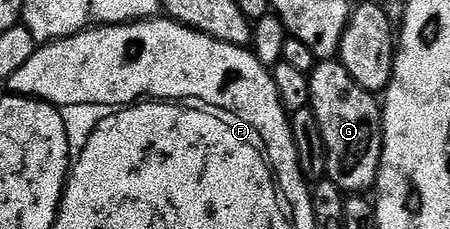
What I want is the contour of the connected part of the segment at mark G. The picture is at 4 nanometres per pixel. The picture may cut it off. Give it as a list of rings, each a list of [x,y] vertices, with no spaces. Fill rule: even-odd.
[[[320,61],[308,76],[310,111],[316,114],[320,139],[328,154],[327,178],[345,193],[364,193],[376,182],[384,148],[382,103],[344,68],[339,61]]]

